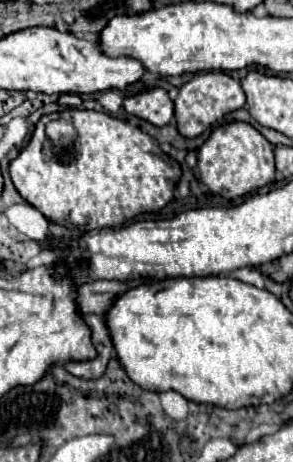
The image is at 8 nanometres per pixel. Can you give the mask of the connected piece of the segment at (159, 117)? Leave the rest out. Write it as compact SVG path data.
M151 87L133 97L125 97L123 107L129 115L141 117L157 127L167 125L173 117L173 101L163 87Z

